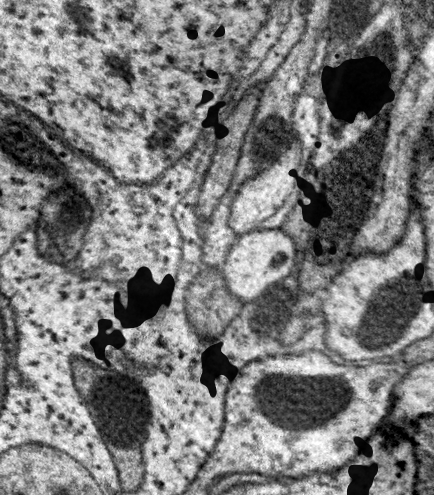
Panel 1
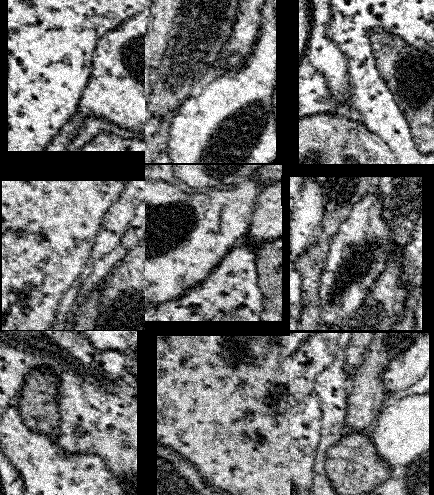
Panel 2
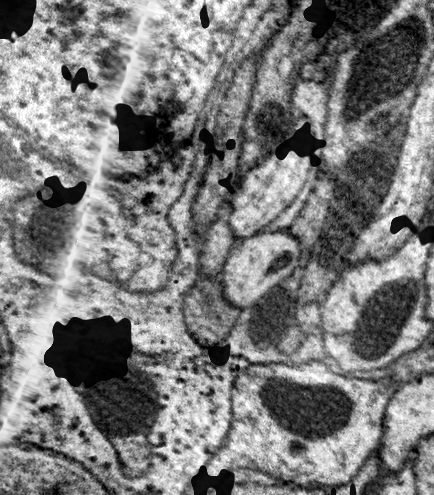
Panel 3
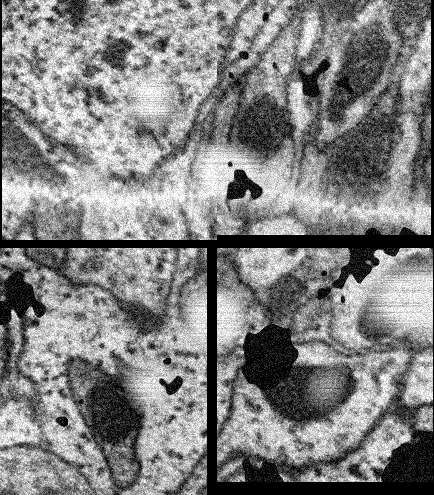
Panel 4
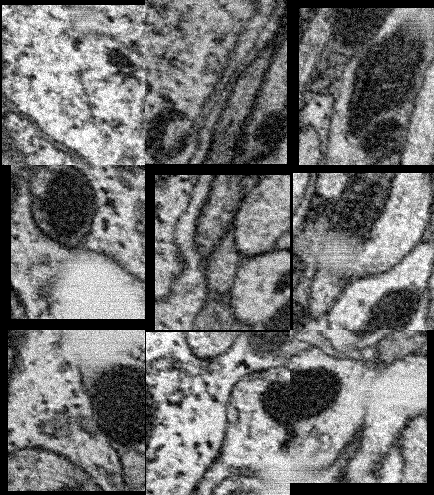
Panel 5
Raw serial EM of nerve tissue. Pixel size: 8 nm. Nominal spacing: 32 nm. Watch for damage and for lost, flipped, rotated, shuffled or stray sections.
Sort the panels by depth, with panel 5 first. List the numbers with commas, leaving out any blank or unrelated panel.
5, 3, 1, 4, 2

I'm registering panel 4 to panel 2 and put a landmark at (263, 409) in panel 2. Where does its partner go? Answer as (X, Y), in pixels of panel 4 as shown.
(103, 65)

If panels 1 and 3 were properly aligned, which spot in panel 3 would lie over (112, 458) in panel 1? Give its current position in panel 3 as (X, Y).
(112, 445)

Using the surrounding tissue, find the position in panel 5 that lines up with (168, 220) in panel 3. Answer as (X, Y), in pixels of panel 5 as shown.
(177, 232)

